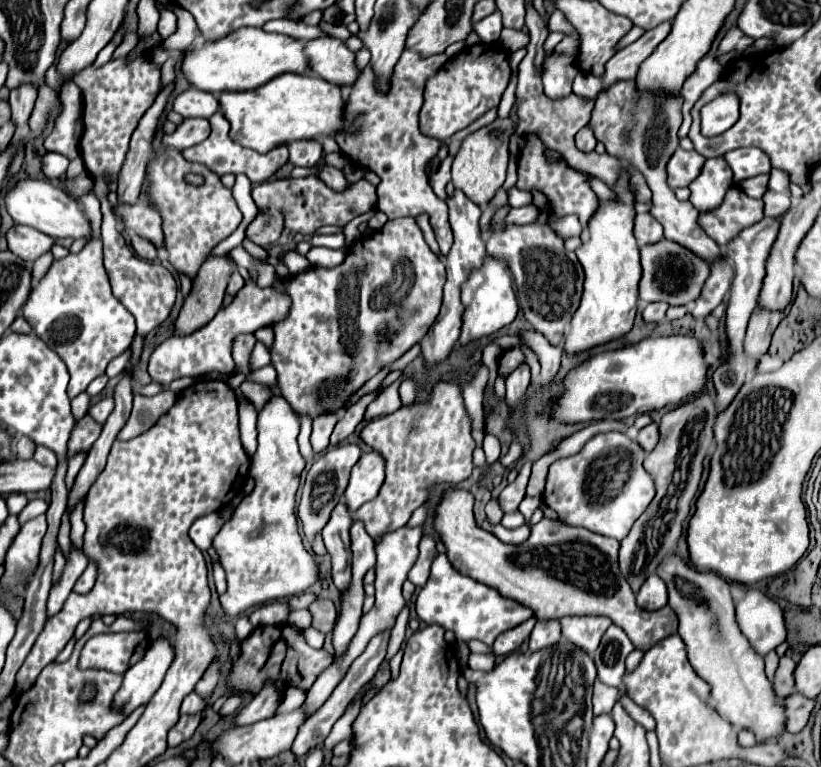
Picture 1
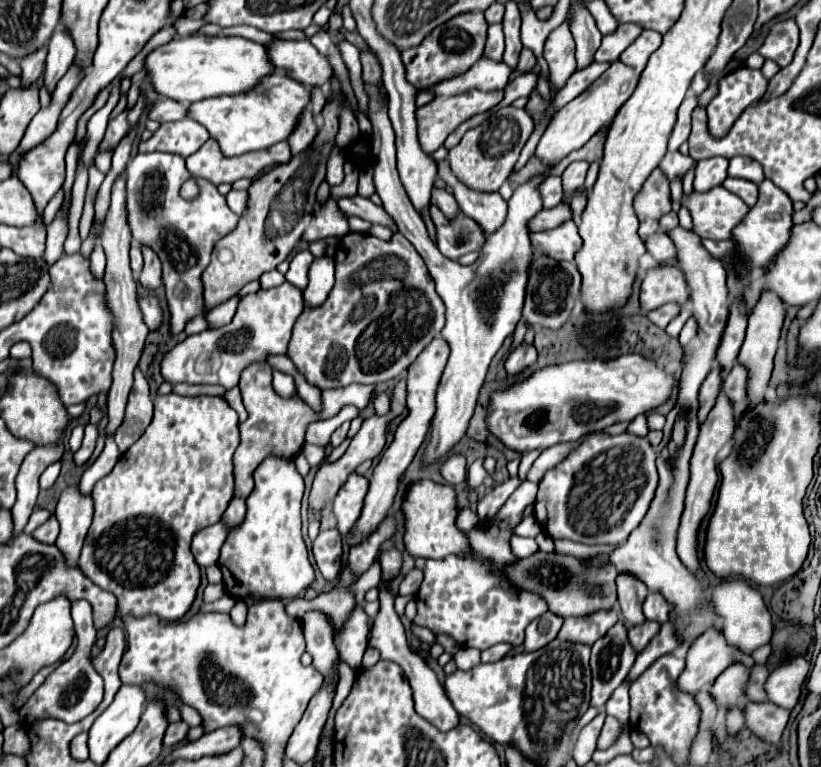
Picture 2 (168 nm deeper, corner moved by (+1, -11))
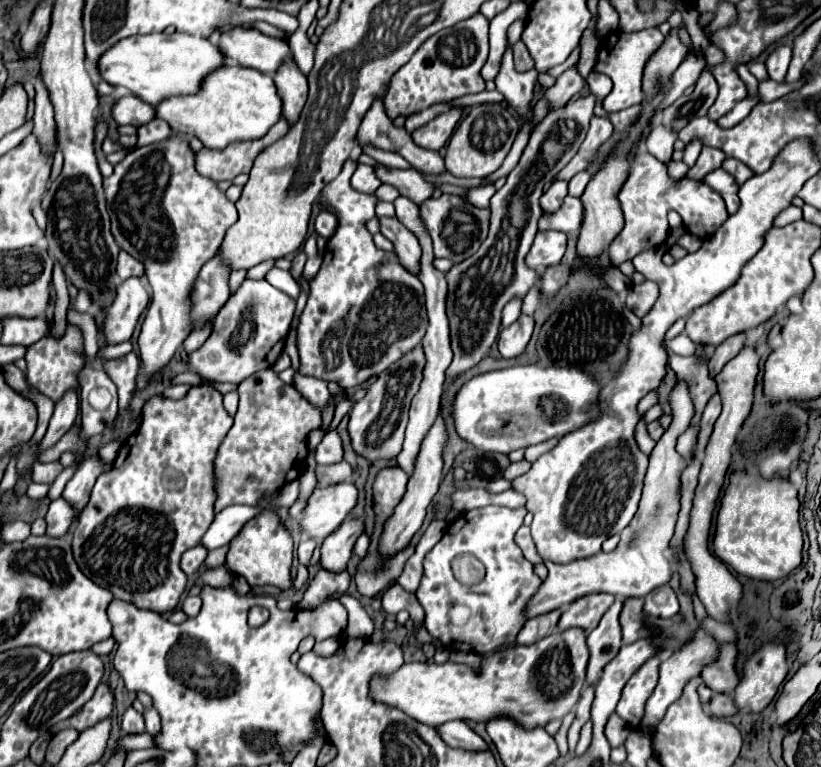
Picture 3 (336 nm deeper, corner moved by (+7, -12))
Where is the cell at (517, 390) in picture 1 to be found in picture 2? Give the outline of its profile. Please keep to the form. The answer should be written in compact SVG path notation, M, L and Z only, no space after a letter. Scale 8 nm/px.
M522 342L506 358L506 372L508 374L516 374L516 372L520 372L522 368L526 368L532 362L536 362L536 348L532 344Z

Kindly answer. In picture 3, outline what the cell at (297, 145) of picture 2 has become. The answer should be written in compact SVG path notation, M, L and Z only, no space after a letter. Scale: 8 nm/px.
M284 63L284 67L274 75L274 79L276 79L276 87L280 87L280 95L284 99L284 119L292 127L298 123L306 97L308 97L306 77L300 73L296 63Z

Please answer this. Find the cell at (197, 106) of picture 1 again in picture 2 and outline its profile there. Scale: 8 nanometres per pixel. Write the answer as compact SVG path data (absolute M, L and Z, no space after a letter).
M160 98L156 100L150 110L148 110L148 118L156 120L156 122L172 122L172 120L184 120L188 114L188 108L180 102L174 102L170 98Z

